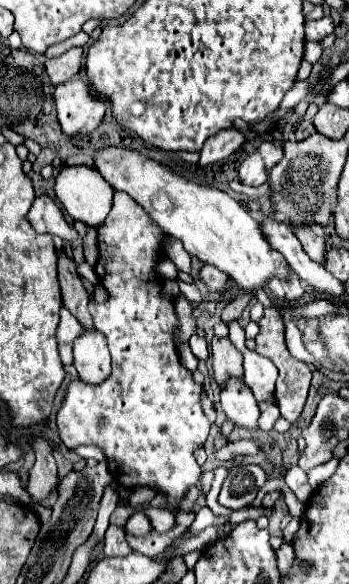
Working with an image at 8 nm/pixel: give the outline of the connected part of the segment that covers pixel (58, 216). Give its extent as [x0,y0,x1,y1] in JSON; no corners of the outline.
[30,195,78,245]

